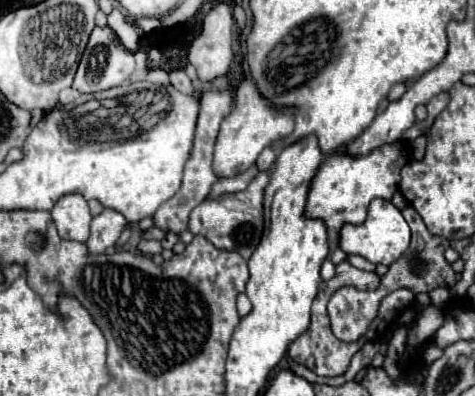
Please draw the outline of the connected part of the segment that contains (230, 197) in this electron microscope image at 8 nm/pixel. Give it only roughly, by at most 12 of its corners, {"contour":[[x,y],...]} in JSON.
{"contour":[[268,172],[206,198],[190,232],[248,260],[262,238]]}

